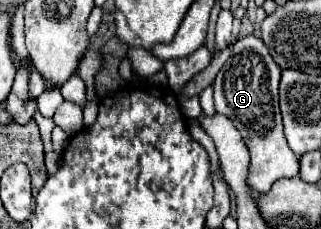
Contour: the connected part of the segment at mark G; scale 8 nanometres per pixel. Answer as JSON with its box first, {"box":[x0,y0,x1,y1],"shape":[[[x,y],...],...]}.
{"box":[213,36,299,194],"shape":[[[245,36],[235,42],[229,60],[219,70],[213,82],[215,110],[219,114],[225,114],[247,142],[247,148],[251,152],[249,186],[261,194],[271,190],[271,184],[275,180],[299,176],[299,158],[293,154],[283,136],[283,122],[277,98],[279,76],[281,68],[271,58],[263,40],[255,36]]]}

